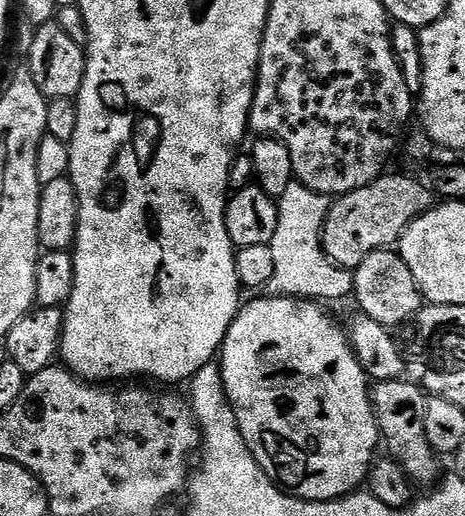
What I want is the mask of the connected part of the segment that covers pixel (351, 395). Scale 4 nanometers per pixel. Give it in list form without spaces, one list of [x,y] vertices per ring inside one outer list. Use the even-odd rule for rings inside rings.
[[[265,294],[262,300],[253,300],[238,311],[237,317],[231,322],[225,340],[221,344],[219,363],[221,377],[227,398],[235,410],[235,418],[239,430],[243,434],[243,442],[251,450],[255,462],[268,474],[284,491],[294,495],[298,500],[338,500],[340,496],[351,496],[368,481],[373,461],[378,459],[379,445],[383,437],[377,425],[377,415],[373,409],[371,381],[366,376],[359,358],[353,352],[349,342],[348,331],[341,328],[324,312],[320,303],[309,298],[294,298],[292,296],[275,296]]]

